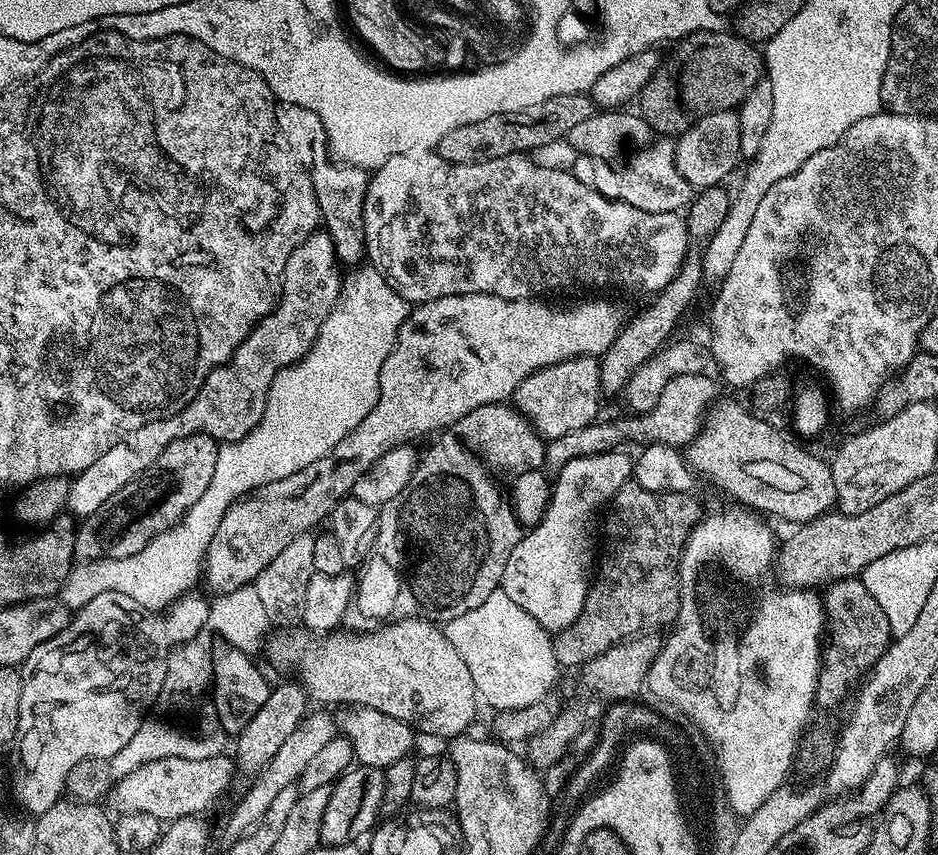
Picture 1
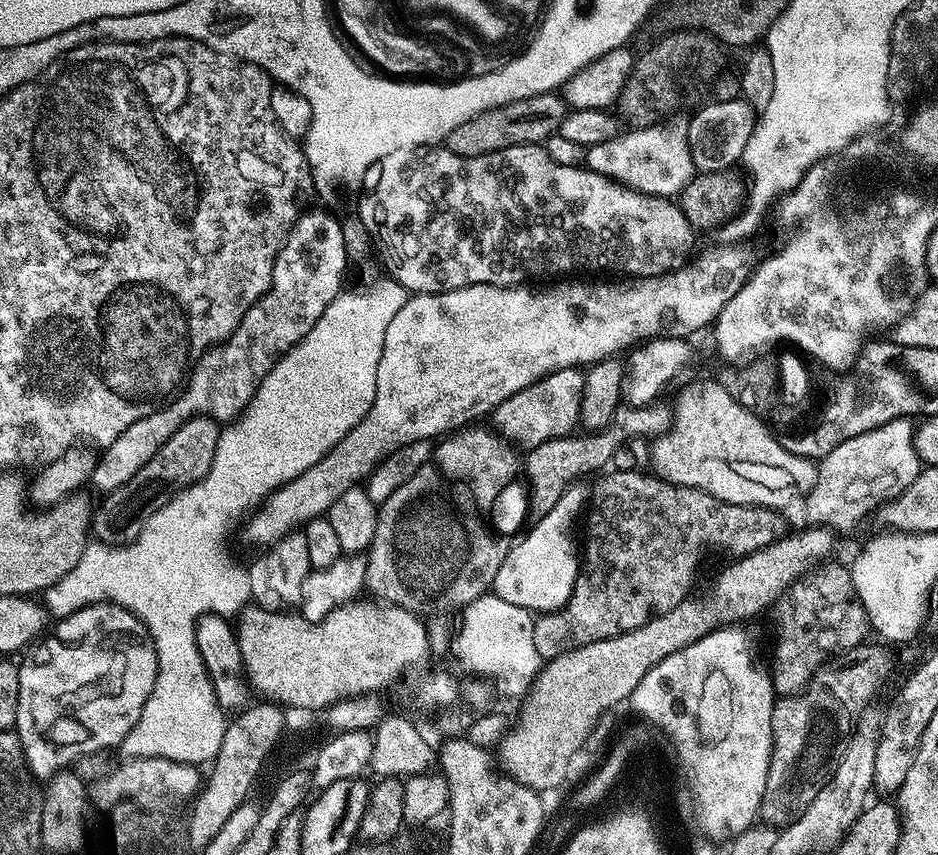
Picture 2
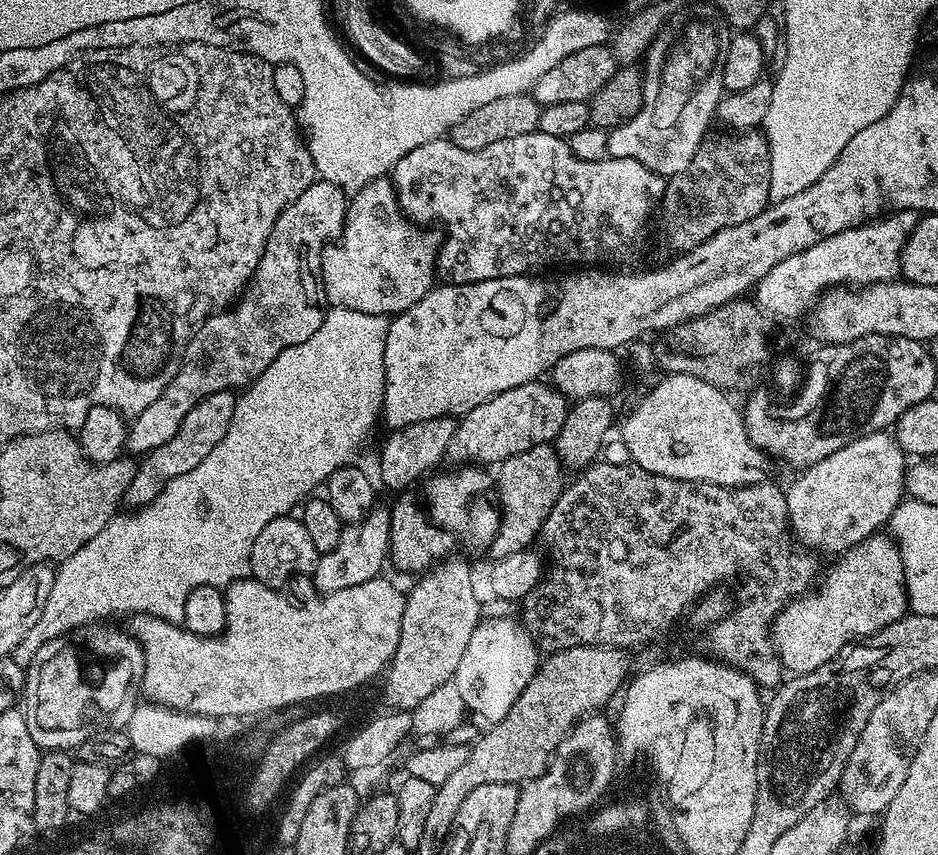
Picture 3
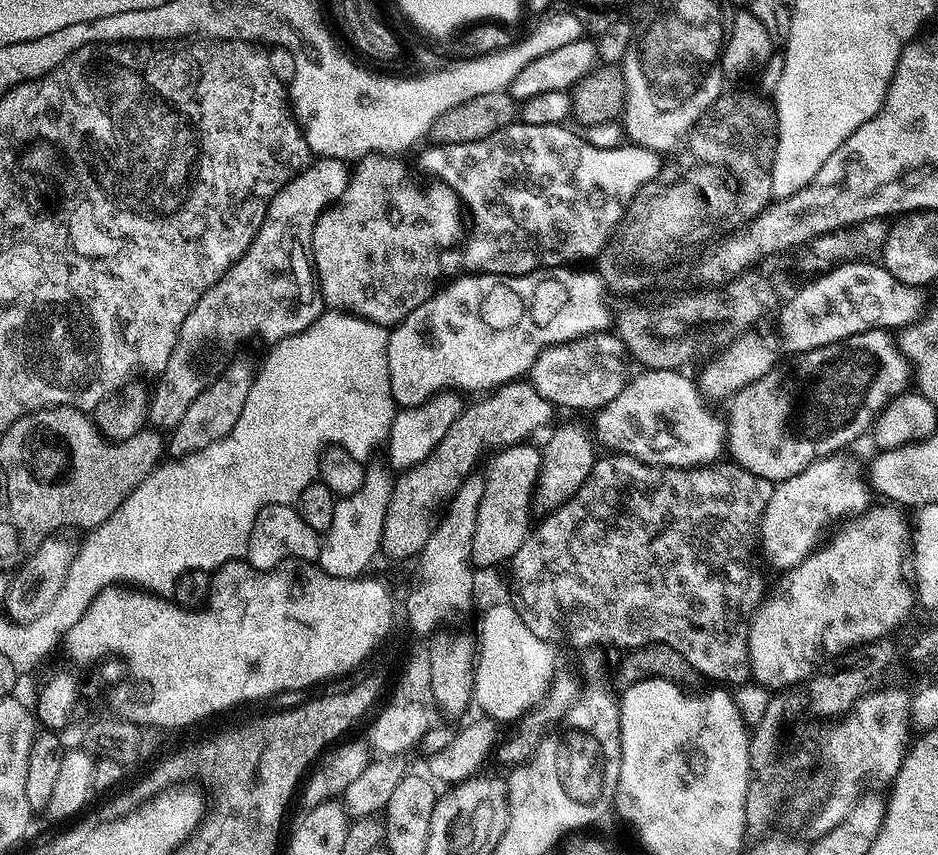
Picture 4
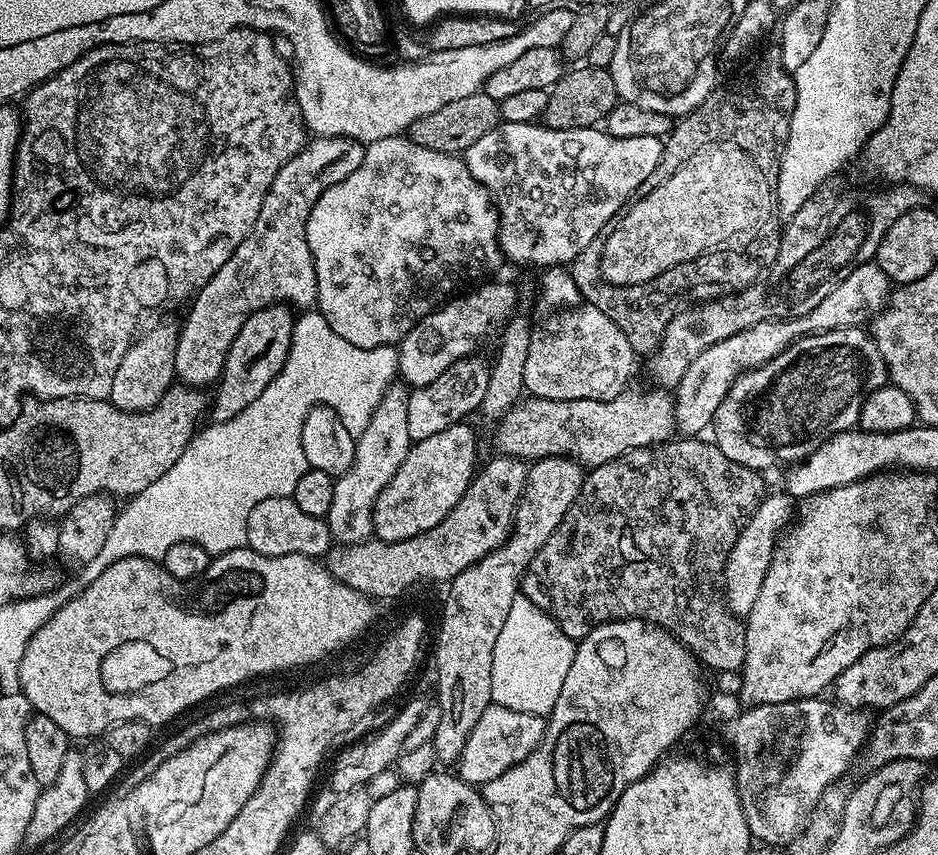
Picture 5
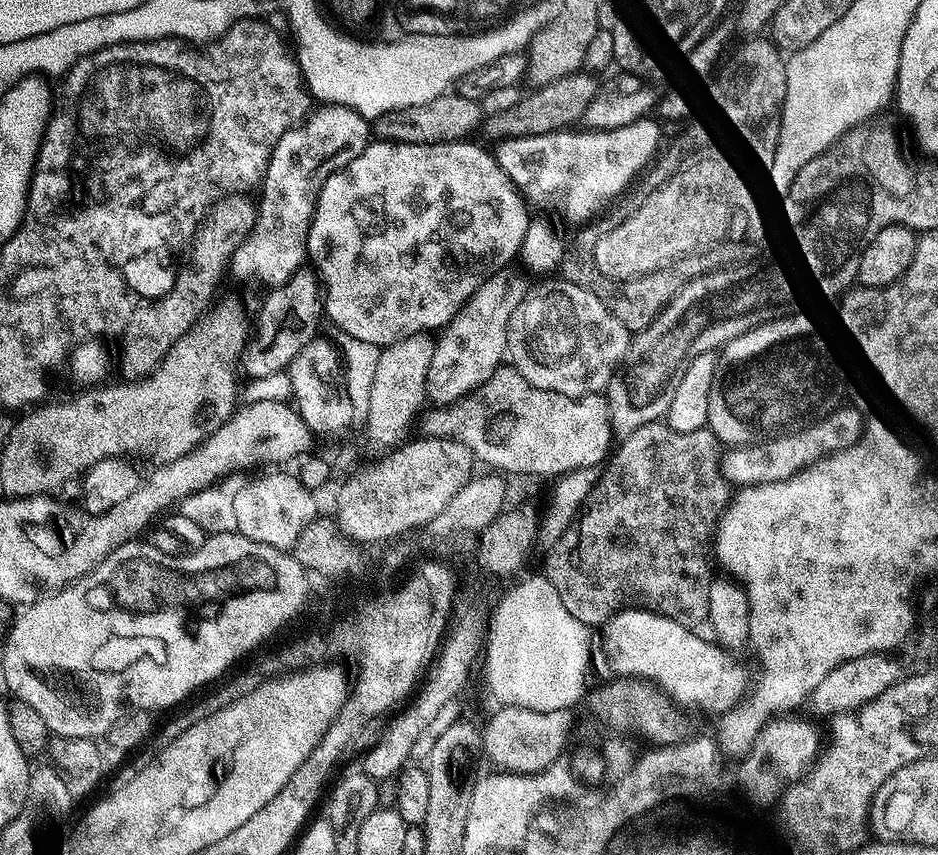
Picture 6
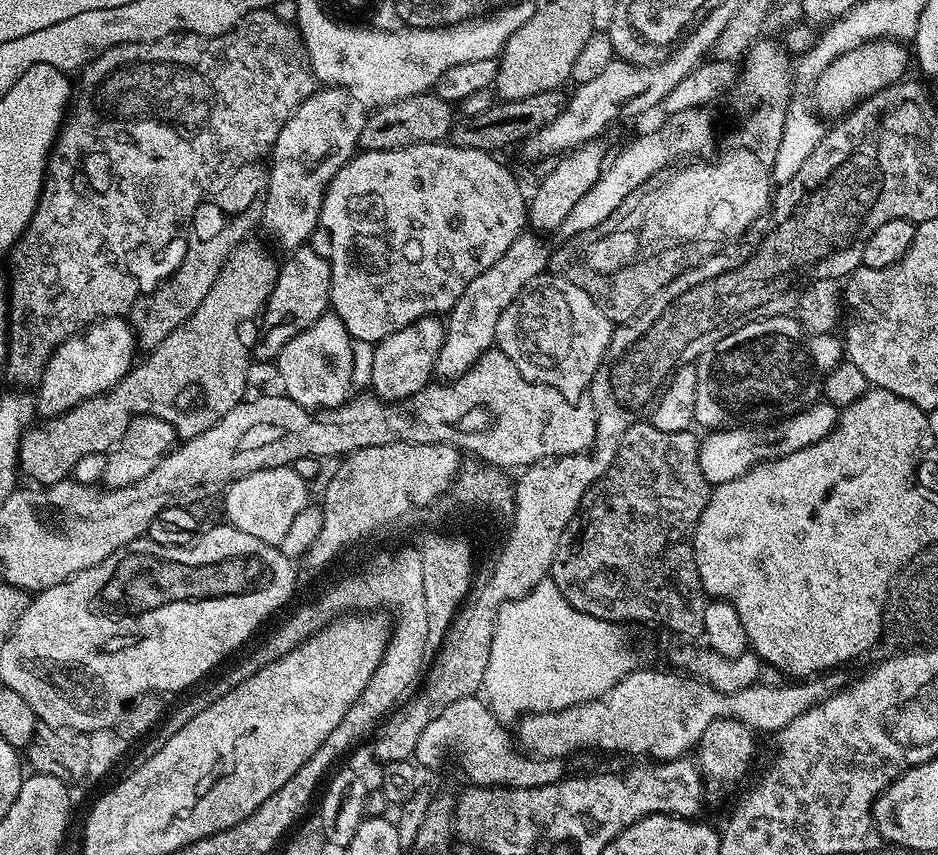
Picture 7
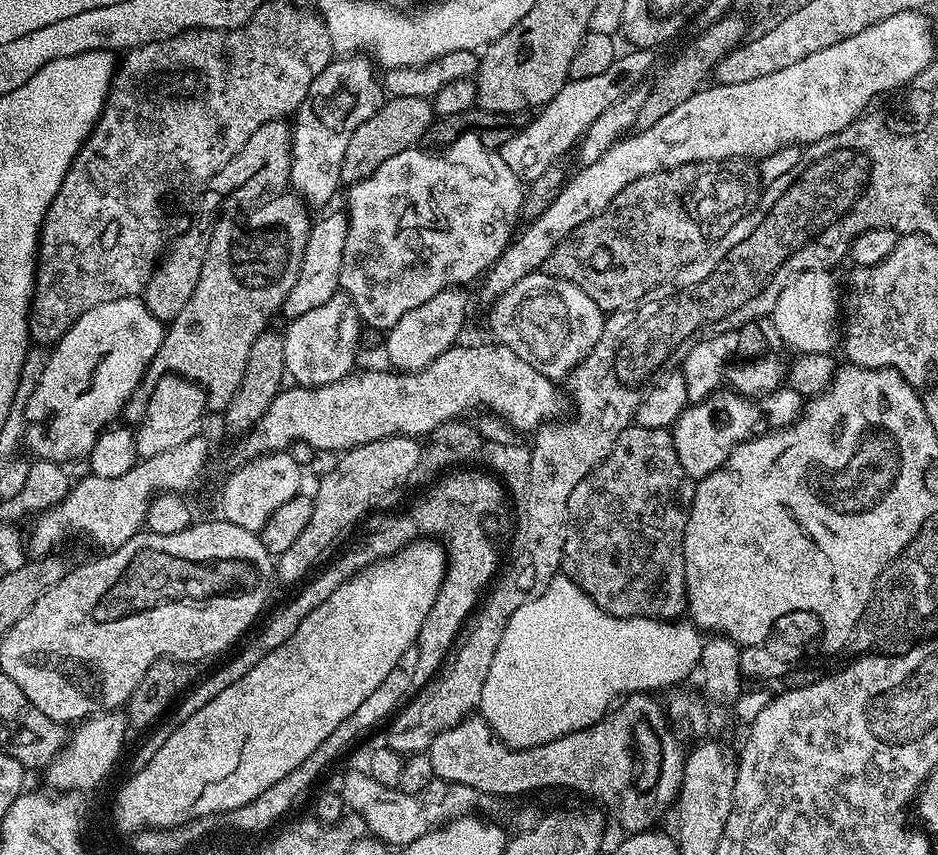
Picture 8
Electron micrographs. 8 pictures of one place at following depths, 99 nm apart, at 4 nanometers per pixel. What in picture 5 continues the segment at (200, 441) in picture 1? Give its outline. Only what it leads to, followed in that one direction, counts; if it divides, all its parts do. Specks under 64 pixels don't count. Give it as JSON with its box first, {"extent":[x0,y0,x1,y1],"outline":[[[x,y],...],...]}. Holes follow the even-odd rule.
{"extent":[210,304,296,421],"outline":[[[271,304],[250,314],[250,318],[242,322],[242,330],[238,330],[238,338],[234,338],[230,350],[224,356],[224,368],[214,385],[216,397],[213,395],[210,400],[213,421],[229,420],[242,414],[242,410],[246,410],[246,406],[250,406],[250,402],[254,402],[254,398],[258,398],[258,394],[262,394],[262,390],[274,382],[288,357],[295,326],[296,316],[286,304]]]}

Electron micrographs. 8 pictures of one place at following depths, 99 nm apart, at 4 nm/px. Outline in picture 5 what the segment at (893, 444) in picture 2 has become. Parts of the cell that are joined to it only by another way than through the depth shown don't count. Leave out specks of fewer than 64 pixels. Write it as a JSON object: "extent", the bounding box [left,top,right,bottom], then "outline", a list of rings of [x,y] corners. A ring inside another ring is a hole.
{"extent":[722,493,794,618],"outline":[[[785,493],[767,495],[747,520],[746,526],[739,532],[738,541],[726,558],[726,566],[722,577],[722,595],[728,609],[741,618],[747,618],[750,610],[754,610],[754,602],[762,591],[762,578],[766,578],[766,570],[770,570],[772,555],[776,553],[776,545],[789,525],[794,514],[794,504]],[[789,518],[789,520],[788,520]]]}

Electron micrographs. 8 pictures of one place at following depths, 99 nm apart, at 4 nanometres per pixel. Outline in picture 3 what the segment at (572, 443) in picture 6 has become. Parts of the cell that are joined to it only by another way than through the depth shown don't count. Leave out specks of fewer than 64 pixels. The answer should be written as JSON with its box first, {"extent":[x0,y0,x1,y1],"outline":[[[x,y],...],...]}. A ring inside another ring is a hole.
{"extent":[620,372,773,488],"outline":[[[685,372],[663,378],[633,406],[620,428],[631,463],[666,478],[727,488],[763,484],[771,477],[773,461],[750,442],[743,411],[727,391]]]}

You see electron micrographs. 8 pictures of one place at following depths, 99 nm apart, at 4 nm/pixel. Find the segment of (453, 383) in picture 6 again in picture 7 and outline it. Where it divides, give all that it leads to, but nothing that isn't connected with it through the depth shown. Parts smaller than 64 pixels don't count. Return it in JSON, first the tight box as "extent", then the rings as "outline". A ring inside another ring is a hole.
{"extent":[435,234,549,381],"outline":[[[521,234],[517,240],[510,242],[510,250],[506,250],[506,254],[502,254],[502,258],[498,258],[490,270],[482,270],[482,274],[478,274],[478,278],[474,278],[474,282],[462,290],[462,298],[458,298],[451,312],[447,313],[444,341],[435,370],[441,381],[457,380],[466,374],[466,370],[470,370],[470,366],[474,366],[474,362],[478,362],[478,358],[482,358],[482,354],[495,345],[498,322],[506,306],[510,306],[510,302],[522,294],[531,280],[545,275],[549,267],[549,253],[544,252],[544,244],[540,241],[543,239],[539,235],[528,235]]]}

